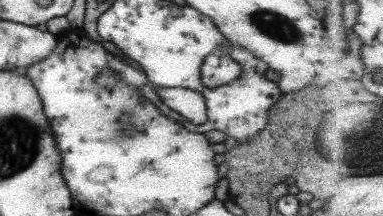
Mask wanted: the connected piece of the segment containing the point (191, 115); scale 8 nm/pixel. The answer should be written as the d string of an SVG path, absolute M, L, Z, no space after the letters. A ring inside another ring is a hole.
M166 88L162 92L161 100L173 111L182 115L188 122L201 125L206 122L206 107L202 96L186 88Z

